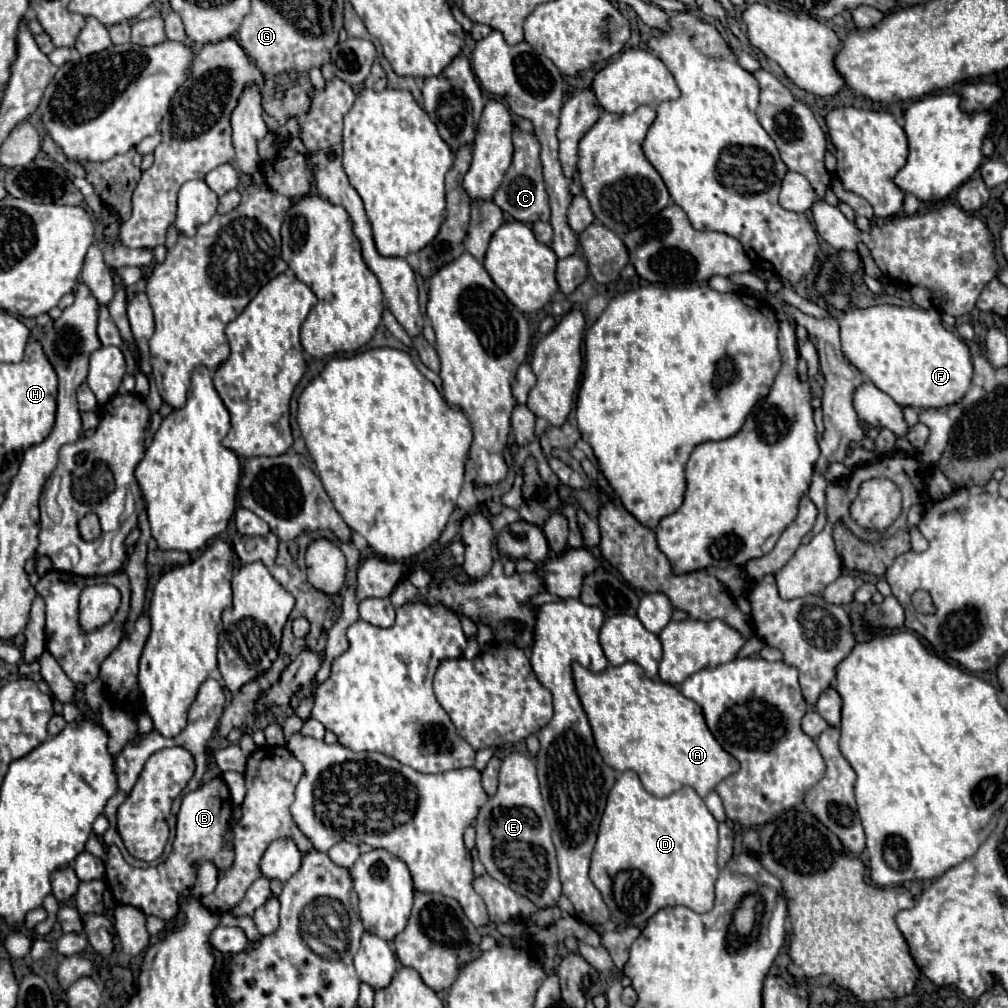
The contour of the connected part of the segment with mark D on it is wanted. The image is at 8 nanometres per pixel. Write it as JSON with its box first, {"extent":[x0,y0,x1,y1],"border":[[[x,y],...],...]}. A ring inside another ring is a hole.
{"extent":[590,770,718,928],"border":[[[628,770],[616,778],[616,784],[608,794],[598,840],[590,858],[590,880],[600,890],[610,914],[626,926],[642,928],[660,908],[666,906],[688,906],[694,912],[710,912],[716,898],[714,884],[718,878],[716,848],[718,822],[690,786],[684,786],[666,798],[656,798],[644,790],[638,774]]]}

